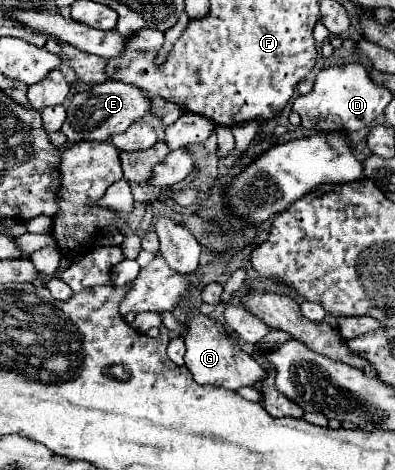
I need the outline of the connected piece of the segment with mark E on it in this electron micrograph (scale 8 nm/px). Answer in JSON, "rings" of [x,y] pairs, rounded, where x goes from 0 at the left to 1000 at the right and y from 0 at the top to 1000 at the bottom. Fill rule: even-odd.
{"rings":[[[266,170],[251,183],[215,187],[195,196],[170,230],[170,251],[154,268],[154,281],[180,302],[200,298],[271,298],[286,285],[316,281],[337,260],[357,255],[367,243],[387,234],[387,217],[377,204],[367,204],[362,191],[352,191],[337,179],[296,174],[296,170]]]}

